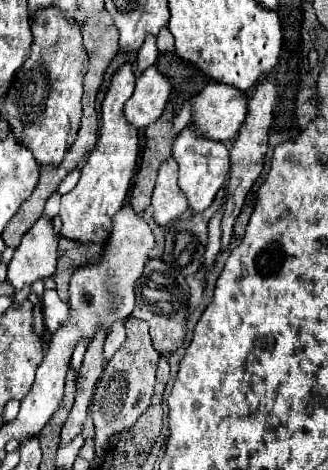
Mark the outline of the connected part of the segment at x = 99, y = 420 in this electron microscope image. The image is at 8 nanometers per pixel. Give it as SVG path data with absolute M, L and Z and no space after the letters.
M129 316L125 322L125 330L127 330L127 340L115 352L115 356L109 362L105 362L103 374L97 382L97 388L93 392L93 402L89 408L89 414L95 424L97 452L103 452L107 448L107 440L111 434L127 430L135 424L135 420L147 410L155 388L155 370L157 370L159 354L151 346L147 322Z

